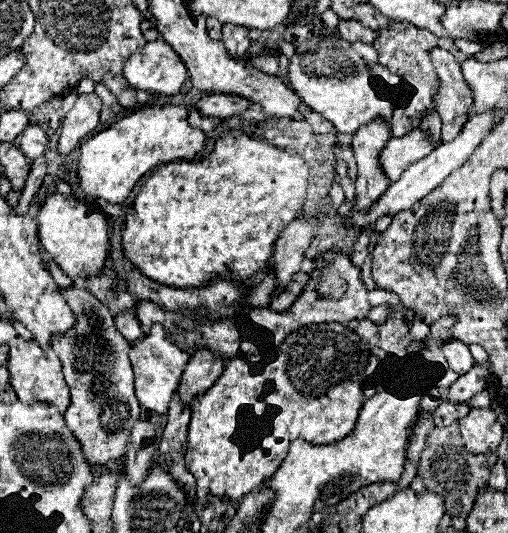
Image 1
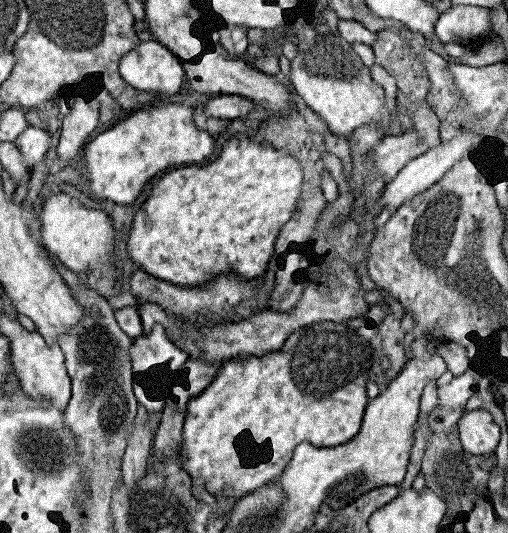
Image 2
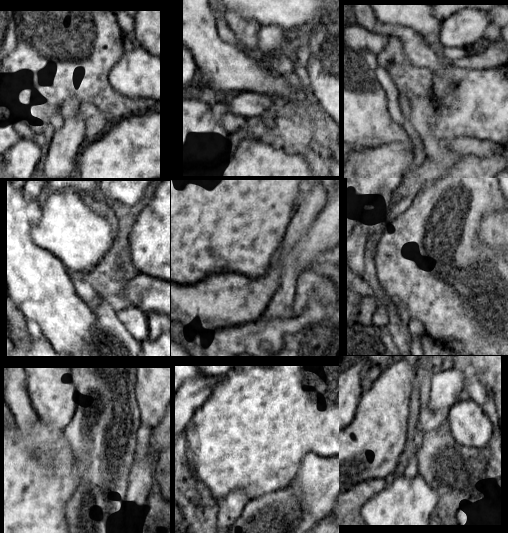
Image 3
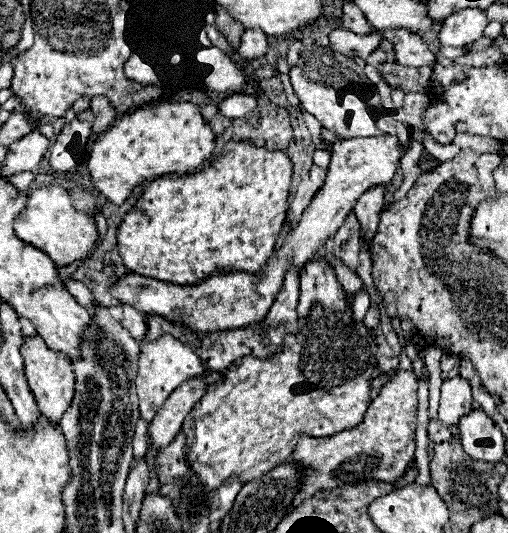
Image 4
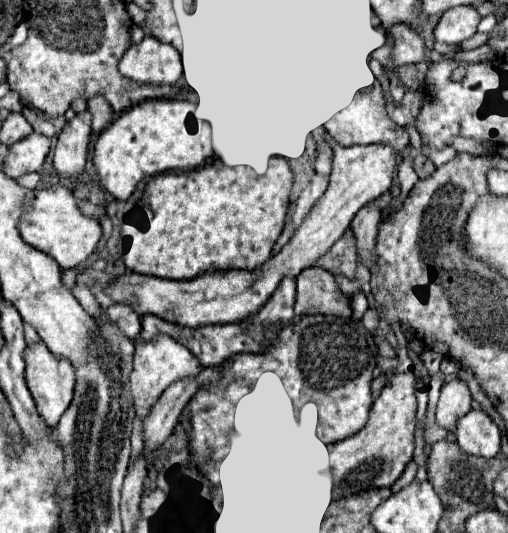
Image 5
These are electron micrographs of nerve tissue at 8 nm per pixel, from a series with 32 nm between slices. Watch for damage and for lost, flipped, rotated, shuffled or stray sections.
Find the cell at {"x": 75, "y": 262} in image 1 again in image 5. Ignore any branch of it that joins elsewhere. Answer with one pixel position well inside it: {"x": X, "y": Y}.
{"x": 51, "y": 223}

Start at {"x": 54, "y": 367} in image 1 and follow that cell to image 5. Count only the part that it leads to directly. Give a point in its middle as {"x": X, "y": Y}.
{"x": 52, "y": 383}

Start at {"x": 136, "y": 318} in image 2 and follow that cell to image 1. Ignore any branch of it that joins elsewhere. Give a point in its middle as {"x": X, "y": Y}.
{"x": 126, "y": 323}

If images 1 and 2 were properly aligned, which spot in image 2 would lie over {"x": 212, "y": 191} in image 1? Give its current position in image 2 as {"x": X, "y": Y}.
{"x": 222, "y": 194}

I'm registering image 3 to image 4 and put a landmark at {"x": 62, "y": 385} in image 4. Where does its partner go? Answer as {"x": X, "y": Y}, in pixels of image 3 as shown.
{"x": 65, "y": 400}

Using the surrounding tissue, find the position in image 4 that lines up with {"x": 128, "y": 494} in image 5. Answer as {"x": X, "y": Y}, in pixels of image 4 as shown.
{"x": 130, "y": 500}

